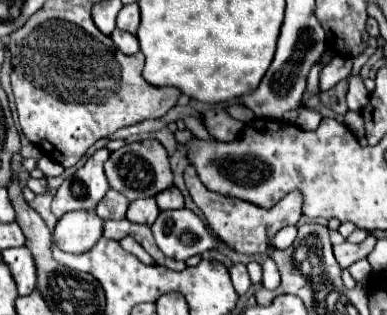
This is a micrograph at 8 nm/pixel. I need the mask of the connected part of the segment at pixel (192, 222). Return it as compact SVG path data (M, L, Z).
M190 209L160 211L152 225L156 245L164 255L186 261L192 255L214 249L214 237L206 231L202 219Z

